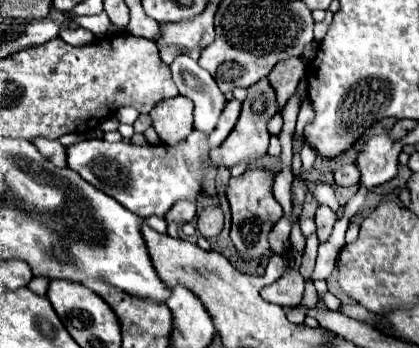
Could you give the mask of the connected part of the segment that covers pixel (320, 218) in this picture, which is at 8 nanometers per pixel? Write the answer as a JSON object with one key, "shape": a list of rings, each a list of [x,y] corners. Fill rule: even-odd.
{"shape":[[[319,206],[314,215],[314,221],[318,228],[318,234],[320,234],[320,240],[326,240],[332,232],[332,224],[336,222],[336,214],[332,212],[332,209],[328,206]],[[330,222],[330,228],[326,226]],[[328,230],[328,232],[326,232]],[[328,234],[328,236],[326,236]]]}

